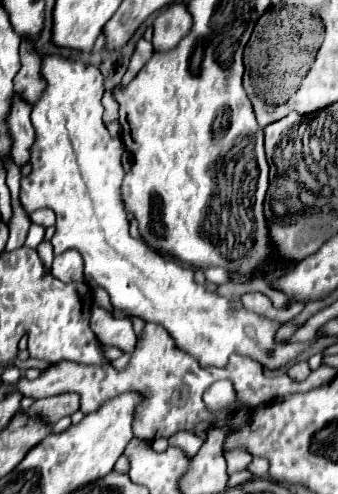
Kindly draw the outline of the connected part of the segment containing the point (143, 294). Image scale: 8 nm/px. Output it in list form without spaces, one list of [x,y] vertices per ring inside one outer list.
[[[56,54],[42,56],[40,74],[46,80],[42,96],[32,104],[32,126],[36,130],[36,144],[32,144],[32,174],[20,182],[20,202],[26,212],[38,208],[50,208],[56,214],[56,232],[50,238],[54,246],[54,256],[64,250],[78,250],[84,258],[84,282],[88,286],[100,286],[108,292],[114,308],[126,310],[132,316],[142,318],[144,322],[160,324],[174,338],[176,346],[190,356],[194,356],[200,366],[226,366],[232,354],[248,356],[262,364],[268,370],[280,370],[288,364],[294,364],[296,358],[310,348],[310,342],[286,342],[276,340],[276,332],[282,326],[262,314],[250,312],[246,308],[232,308],[232,304],[218,296],[206,292],[204,286],[194,282],[194,270],[184,268],[176,262],[166,260],[148,244],[134,240],[128,232],[128,220],[124,204],[120,204],[120,180],[124,170],[120,158],[124,154],[124,144],[114,142],[110,132],[102,122],[102,74],[96,66],[80,60],[64,60]]]

